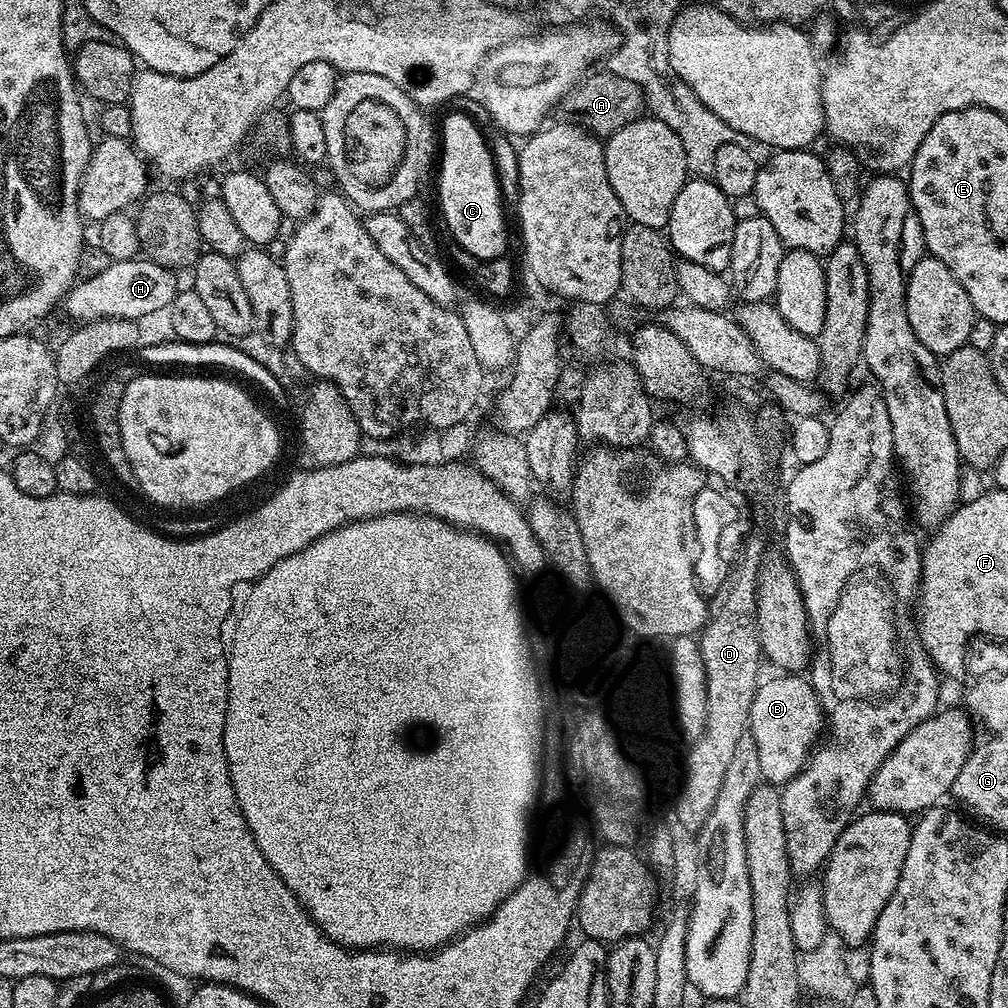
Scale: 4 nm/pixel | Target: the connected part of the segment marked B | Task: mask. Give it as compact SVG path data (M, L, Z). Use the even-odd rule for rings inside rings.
M776 674L773 680L765 679L757 687L750 714L748 715L748 726L752 732L755 743L758 746L759 765L763 779L772 786L783 786L789 784L792 779L800 773L804 765L808 763L826 728L826 717L824 707L820 705L820 699L812 688L811 679L800 674Z

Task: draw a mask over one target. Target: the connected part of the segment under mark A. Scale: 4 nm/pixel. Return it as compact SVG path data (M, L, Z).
M599 70L593 71L584 77L571 92L565 94L563 100L558 105L558 112L561 112L563 119L569 124L576 124L579 128L592 133L597 138L607 138L614 135L618 130L622 130L622 126L626 126L630 122L641 119L645 115L645 103L643 90L629 79L620 78L617 74Z

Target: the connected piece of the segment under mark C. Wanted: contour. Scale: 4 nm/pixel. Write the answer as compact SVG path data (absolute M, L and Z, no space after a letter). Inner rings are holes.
M455 110L449 111L450 114L444 120L444 149L439 149L438 160L440 156L440 212L444 215L444 220L448 223L448 228L452 231L452 236L457 240L459 247L463 251L468 252L474 258L479 260L493 260L499 256L505 255L509 250L508 248L508 228L504 225L504 211L506 211L505 205L502 203L502 197L500 194L500 187L496 181L496 171L494 170L494 162L492 161L492 155L490 150L486 146L486 142L482 138L482 134L478 130L478 126L474 126L474 122L465 116L463 112L458 112Z

